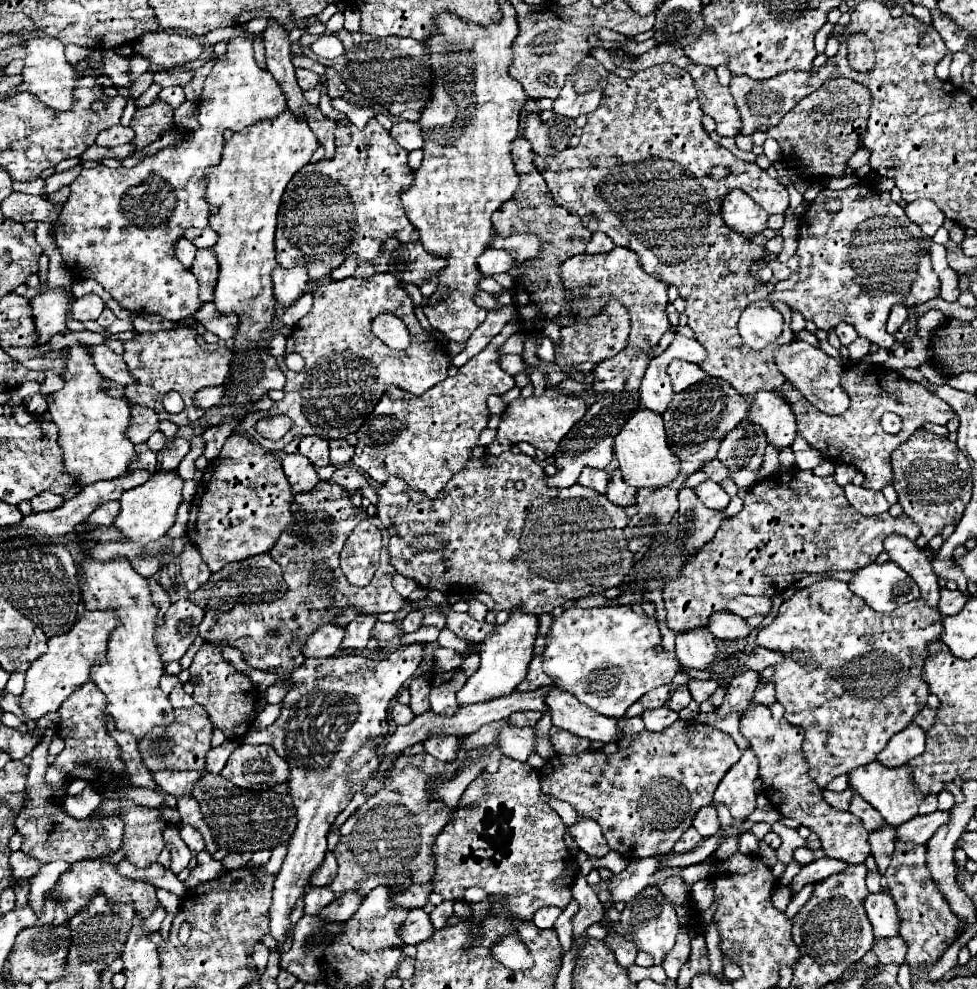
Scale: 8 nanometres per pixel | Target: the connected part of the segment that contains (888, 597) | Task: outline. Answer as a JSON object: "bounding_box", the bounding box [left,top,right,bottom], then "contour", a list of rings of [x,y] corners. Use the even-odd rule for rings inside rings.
{"bounding_box":[849,561,921,613],"contour":[[[885,561],[885,563],[869,563],[861,569],[855,571],[855,575],[851,577],[849,581],[849,587],[855,595],[863,597],[865,603],[881,613],[887,613],[891,605],[903,605],[903,603],[909,603],[909,601],[915,601],[921,597],[921,589],[917,587],[917,583],[901,569],[897,567],[897,563],[893,561]]]}

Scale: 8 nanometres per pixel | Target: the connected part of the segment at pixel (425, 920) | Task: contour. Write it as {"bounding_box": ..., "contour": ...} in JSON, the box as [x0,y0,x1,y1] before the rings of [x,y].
{"bounding_box":[401,909,433,945],"contour":[[[423,909],[409,911],[405,923],[401,923],[401,939],[407,945],[419,945],[433,935],[433,925]]]}

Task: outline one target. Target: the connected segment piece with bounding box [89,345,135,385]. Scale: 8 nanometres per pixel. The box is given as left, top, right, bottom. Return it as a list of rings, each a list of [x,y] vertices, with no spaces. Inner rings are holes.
[[[97,345],[97,347],[89,347],[91,349],[91,357],[95,359],[99,371],[109,377],[111,381],[117,381],[121,385],[129,385],[135,383],[133,375],[129,375],[129,369],[125,367],[125,361],[121,355],[115,355],[107,345]]]

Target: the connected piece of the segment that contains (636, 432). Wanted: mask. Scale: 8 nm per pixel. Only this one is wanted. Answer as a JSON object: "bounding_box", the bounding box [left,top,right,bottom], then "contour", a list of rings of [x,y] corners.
{"bounding_box":[615,407,679,489],"contour":[[[637,407],[633,415],[627,419],[625,427],[615,435],[615,457],[619,461],[619,469],[625,475],[625,481],[637,489],[659,489],[665,483],[671,483],[679,475],[679,459],[671,453],[663,419],[655,411],[649,411],[647,407]]]}

